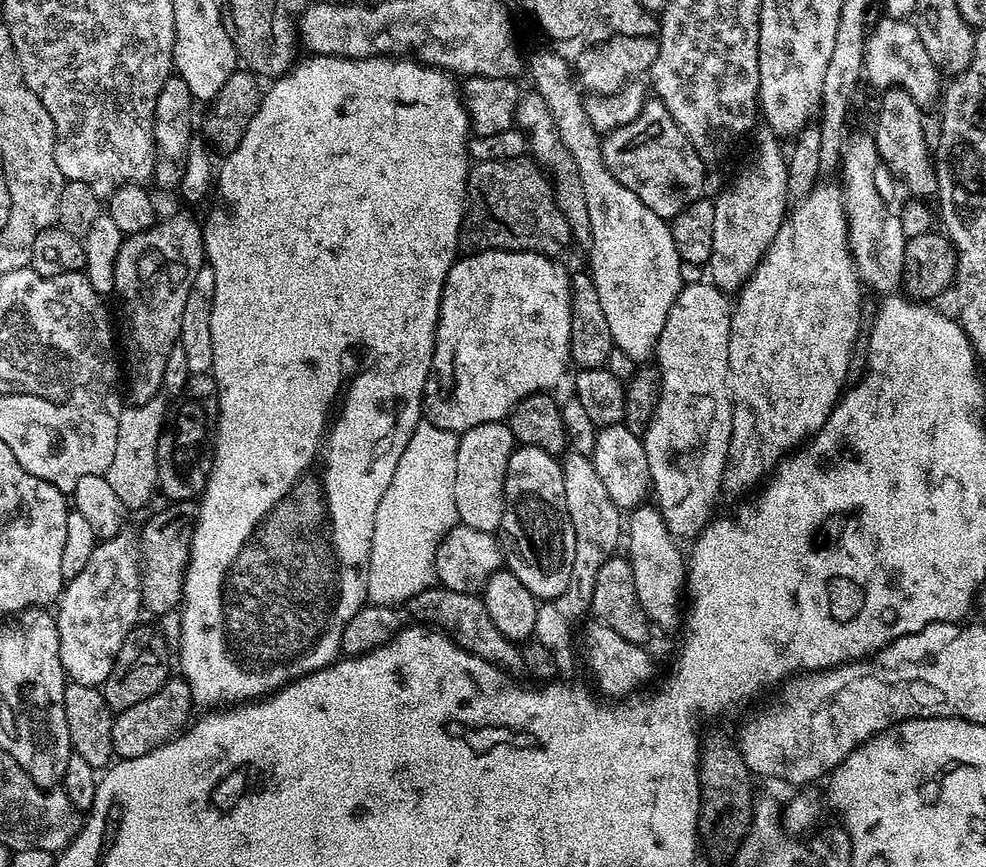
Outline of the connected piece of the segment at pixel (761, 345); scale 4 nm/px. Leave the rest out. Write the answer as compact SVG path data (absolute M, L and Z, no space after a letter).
M817 183L810 195L799 201L784 217L781 228L767 252L761 258L755 272L748 278L747 283L739 289L737 300L734 300L732 308L732 321L730 322L730 342L732 345L732 363L728 365L732 369L732 376L728 380L736 380L736 400L740 404L732 409L732 423L736 426L736 440L730 438L730 451L732 452L732 464L736 464L736 472L732 472L732 488L736 484L748 484L748 480L754 480L759 485L775 469L781 460L785 459L793 450L799 449L809 438L816 435L816 430L826 422L826 418L832 411L828 408L836 405L836 401L842 395L845 387L844 379L848 376L848 363L852 360L852 347L860 336L860 288L862 281L856 271L854 257L850 247L848 229L850 223L847 220L846 210L843 204L841 185Z

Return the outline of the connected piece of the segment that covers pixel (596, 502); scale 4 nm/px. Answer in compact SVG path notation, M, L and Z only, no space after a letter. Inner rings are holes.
M568 450L563 453L560 461L567 513L574 526L576 540L576 561L571 564L570 570L574 576L590 578L601 568L604 560L617 551L619 540L621 543L624 530L622 512L612 502L608 490L594 468L593 461L586 454Z

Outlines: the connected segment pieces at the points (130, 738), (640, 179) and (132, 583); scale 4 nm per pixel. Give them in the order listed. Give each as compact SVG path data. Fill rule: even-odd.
M169 677L167 683L150 698L138 702L135 706L130 706L129 709L113 717L111 726L113 755L119 759L133 760L135 757L149 753L152 749L167 744L185 729L189 723L191 710L194 710L194 705L188 684L181 677Z
M668 118L668 128L660 140L652 140L648 148L640 148L640 152L620 152L616 156L616 140L612 144L603 144L603 159L614 176L627 190L632 190L661 219L672 222L685 208L697 203L704 192L705 161L692 148L680 128Z
M127 530L116 535L101 539L90 554L90 562L74 579L65 583L56 604L55 618L59 636L59 661L62 662L67 679L86 687L101 687L105 678L112 672L113 662L121 644L132 629L137 625L139 614L142 614L140 599L140 565L134 559L138 552L138 540Z

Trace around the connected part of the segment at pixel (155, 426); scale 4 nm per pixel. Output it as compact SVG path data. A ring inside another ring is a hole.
M155 398L145 404L132 404L125 407L120 416L114 458L110 461L106 477L110 489L114 490L114 494L118 496L123 507L128 510L146 507L151 502L152 495L155 497L158 492L156 447L160 430L166 419L166 404L162 401L164 400Z

